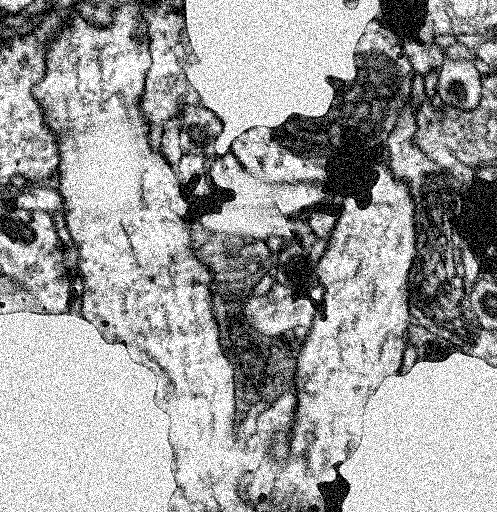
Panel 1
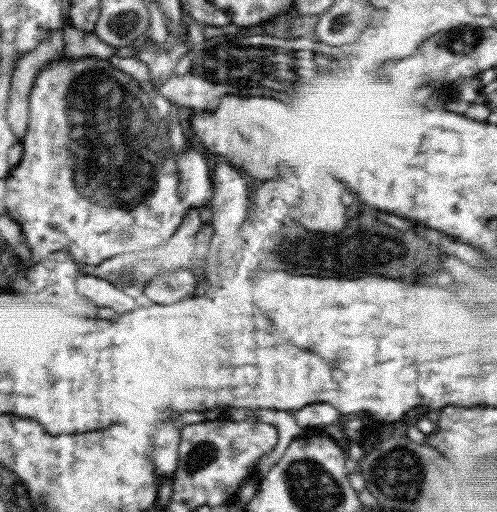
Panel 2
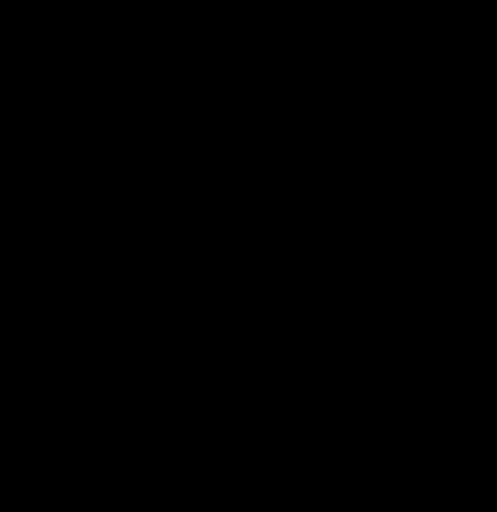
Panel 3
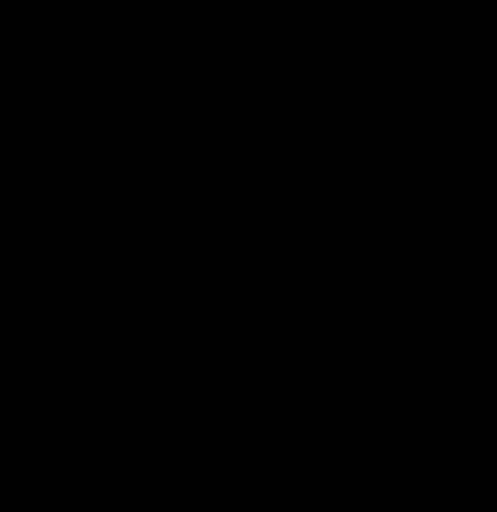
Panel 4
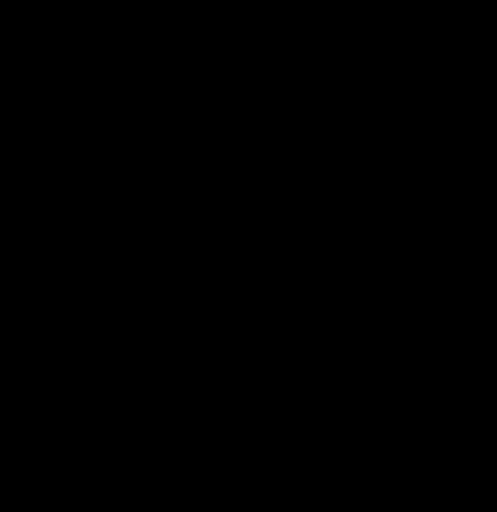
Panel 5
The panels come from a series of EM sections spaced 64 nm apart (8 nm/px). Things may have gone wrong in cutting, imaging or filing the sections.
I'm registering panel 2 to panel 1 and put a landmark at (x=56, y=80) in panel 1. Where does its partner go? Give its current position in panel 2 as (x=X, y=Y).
(x=44, y=406)

